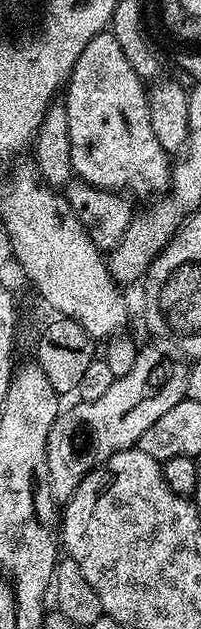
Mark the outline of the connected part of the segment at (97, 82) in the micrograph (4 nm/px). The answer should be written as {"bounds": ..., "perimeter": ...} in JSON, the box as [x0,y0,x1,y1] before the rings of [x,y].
{"bounds":[64,29,172,200],"perimeter":[[[110,29],[101,31],[96,37],[92,37],[92,41],[88,41],[88,45],[84,45],[84,53],[80,53],[80,61],[76,61],[70,74],[70,82],[64,88],[65,95],[68,137],[72,137],[73,174],[81,182],[102,187],[106,191],[139,195],[142,199],[147,198],[146,200],[169,188],[172,159],[166,154],[160,141],[156,141],[156,133],[152,133],[147,88],[142,78],[124,59],[123,50]]]}

